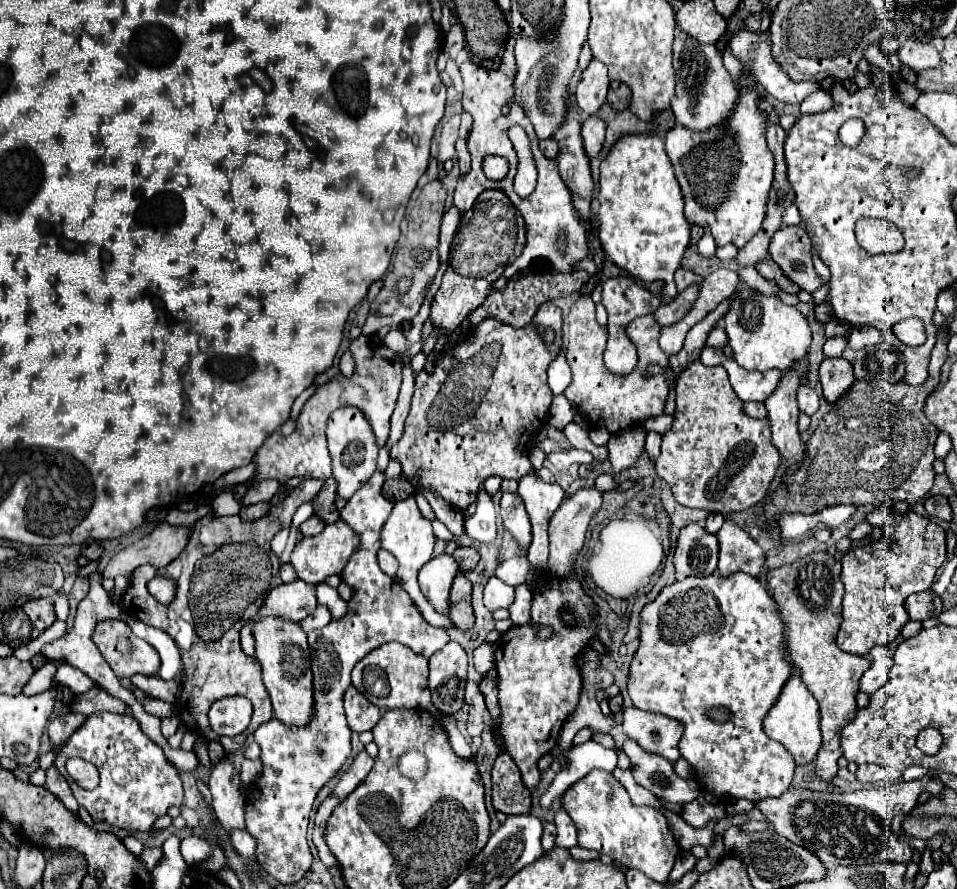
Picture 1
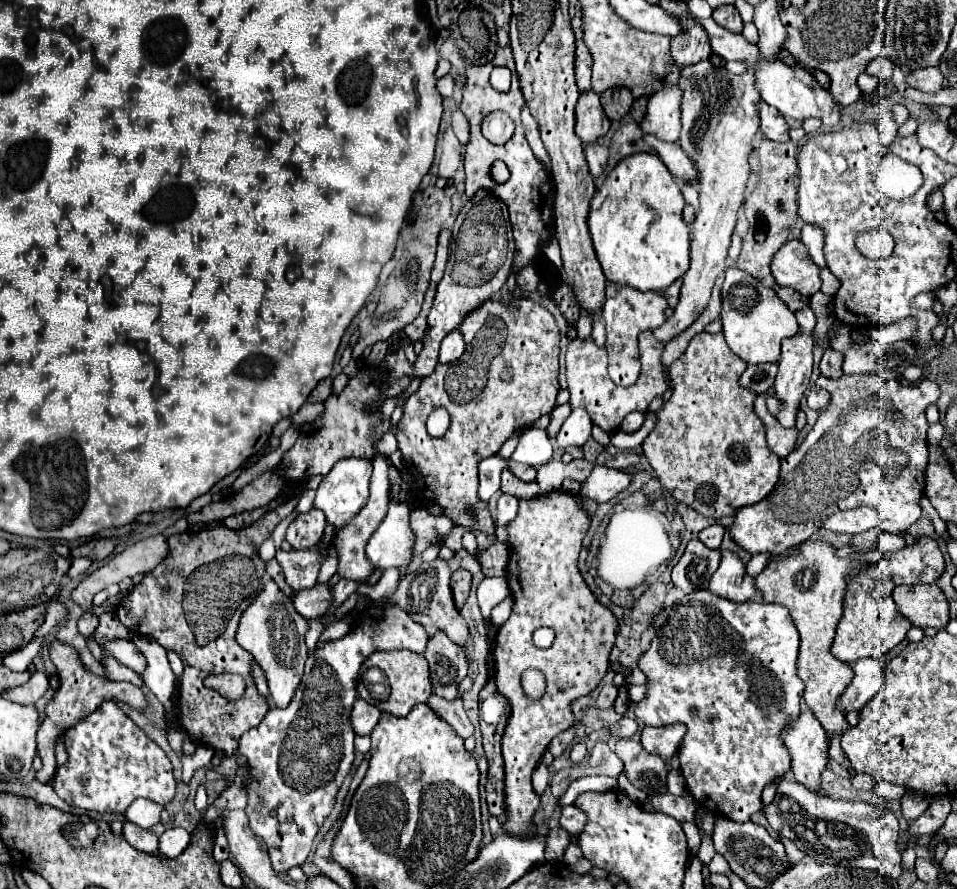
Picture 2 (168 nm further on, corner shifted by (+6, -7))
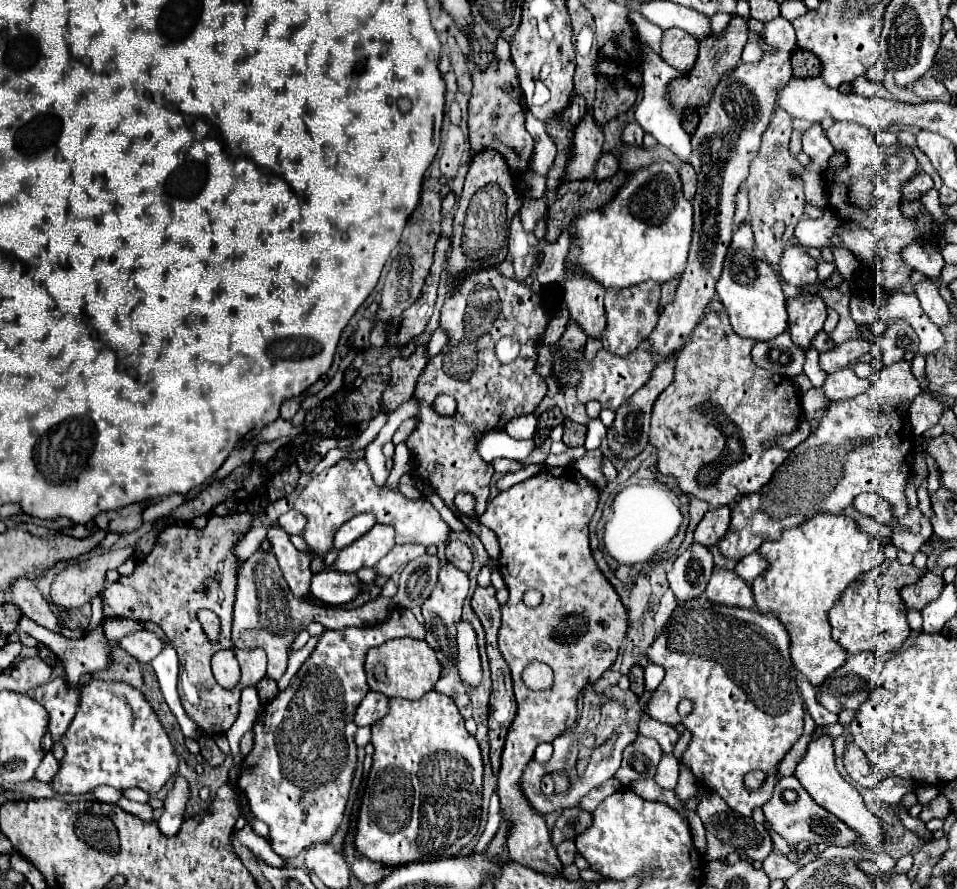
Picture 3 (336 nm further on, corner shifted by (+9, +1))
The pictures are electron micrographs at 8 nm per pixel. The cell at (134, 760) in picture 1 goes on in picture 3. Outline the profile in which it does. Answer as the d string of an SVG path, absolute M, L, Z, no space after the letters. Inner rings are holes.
M90 680L82 684L78 712L60 742L66 754L52 780L58 794L88 794L102 784L116 790L138 786L156 794L178 772L178 754L156 712L144 694L126 682Z

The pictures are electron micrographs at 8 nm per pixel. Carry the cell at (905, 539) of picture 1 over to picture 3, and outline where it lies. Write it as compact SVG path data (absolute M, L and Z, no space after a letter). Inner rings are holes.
M884 560L878 568L860 574L828 610L832 638L848 654L868 650L874 656L884 656L898 650L910 634L910 626L906 622L906 604L900 600L900 588L914 584L922 578L922 574L924 572L916 566L902 566L896 560Z

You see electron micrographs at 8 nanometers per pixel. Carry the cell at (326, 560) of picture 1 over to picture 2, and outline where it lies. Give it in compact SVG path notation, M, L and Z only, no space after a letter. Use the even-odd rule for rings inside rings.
M305 548L305 550L277 550L277 562L281 564L283 576L287 580L287 584L293 590L305 590L305 588L313 588L317 574L321 570L321 564L325 562L325 558L329 556L329 548Z

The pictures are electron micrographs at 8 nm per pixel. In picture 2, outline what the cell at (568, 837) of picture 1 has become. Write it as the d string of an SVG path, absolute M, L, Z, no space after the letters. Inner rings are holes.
M571 804L571 806L565 806L565 808L561 810L559 824L567 830L569 836L579 836L579 832L581 832L583 826L585 826L585 820L587 820L585 814Z

